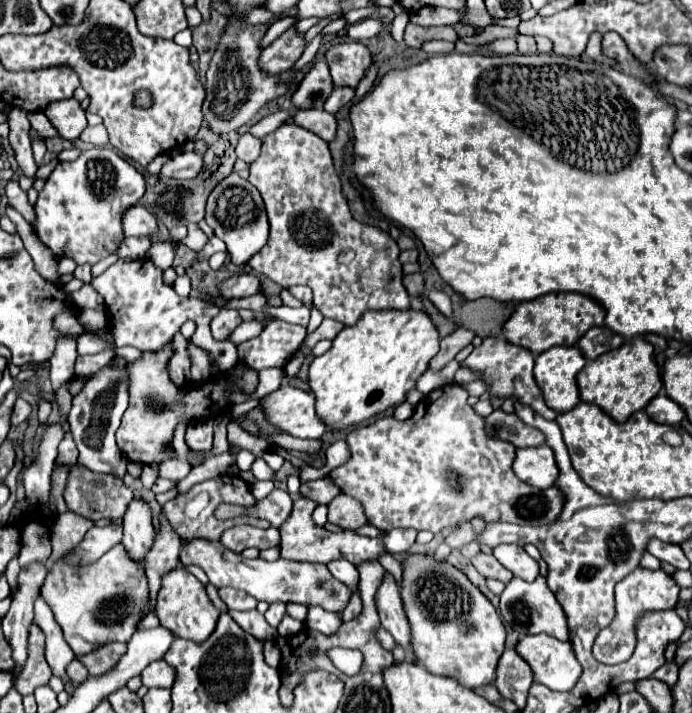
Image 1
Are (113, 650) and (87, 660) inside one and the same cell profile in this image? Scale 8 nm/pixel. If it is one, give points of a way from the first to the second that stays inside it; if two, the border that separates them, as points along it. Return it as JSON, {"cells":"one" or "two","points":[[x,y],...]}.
{"cells":"one","points":[[100,654]]}

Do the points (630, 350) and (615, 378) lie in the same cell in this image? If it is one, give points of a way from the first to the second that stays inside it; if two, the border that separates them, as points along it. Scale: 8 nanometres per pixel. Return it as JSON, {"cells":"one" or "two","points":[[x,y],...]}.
{"cells":"one","points":[[622,353],[613,375]]}

